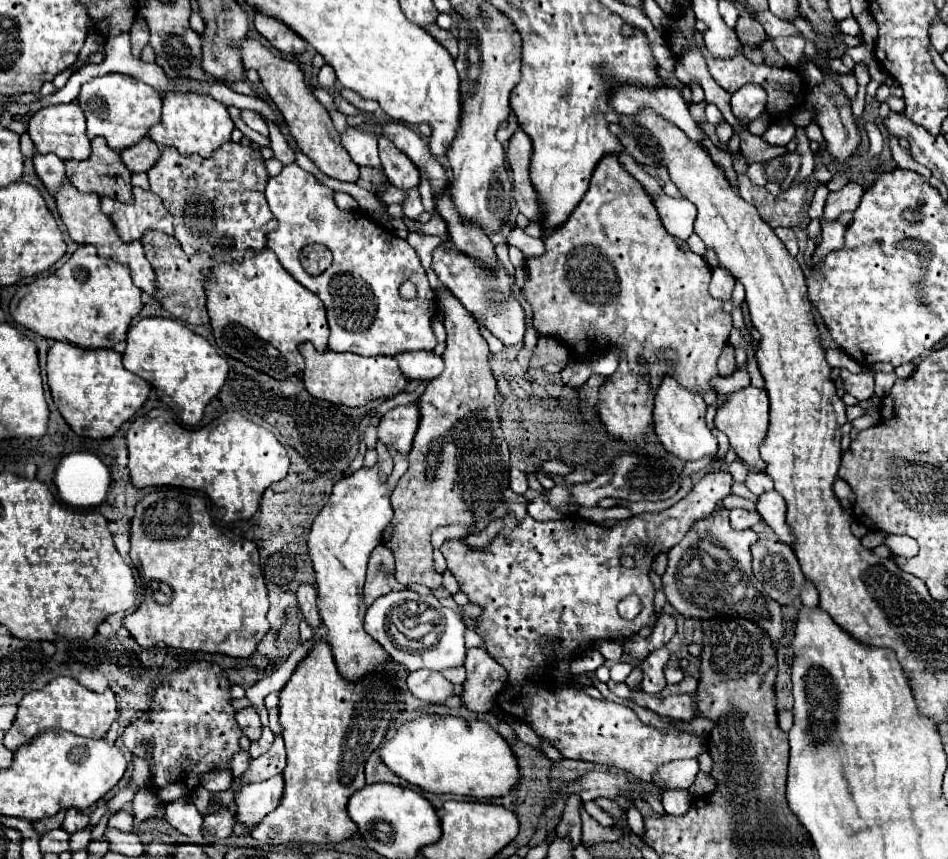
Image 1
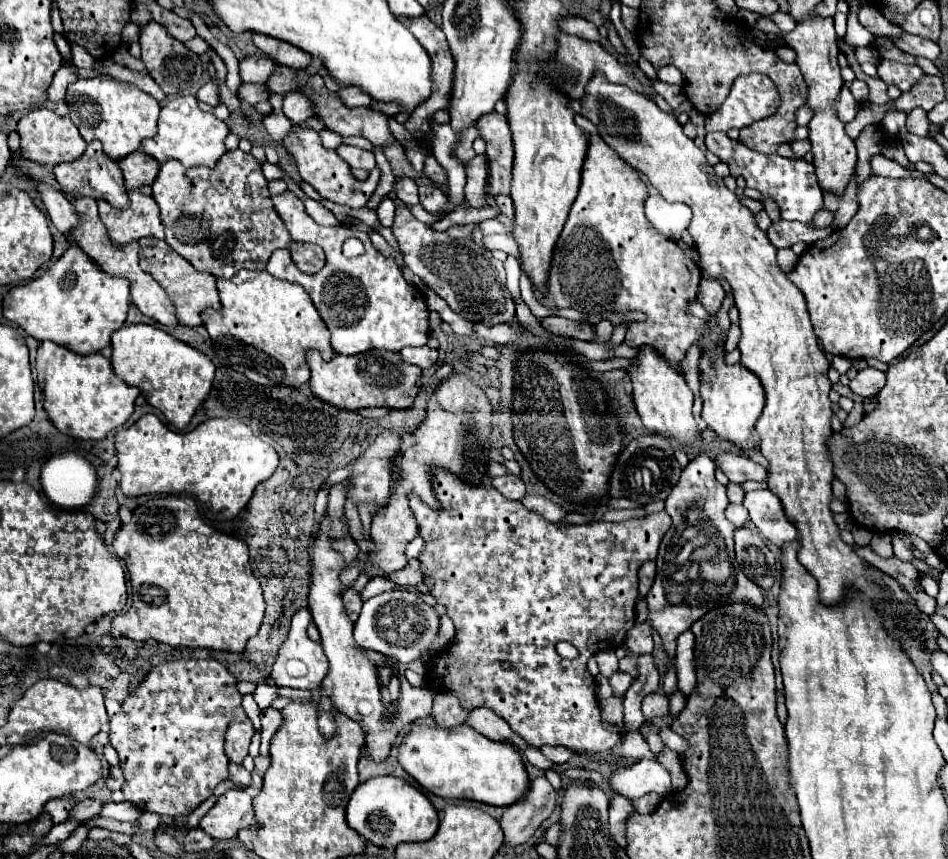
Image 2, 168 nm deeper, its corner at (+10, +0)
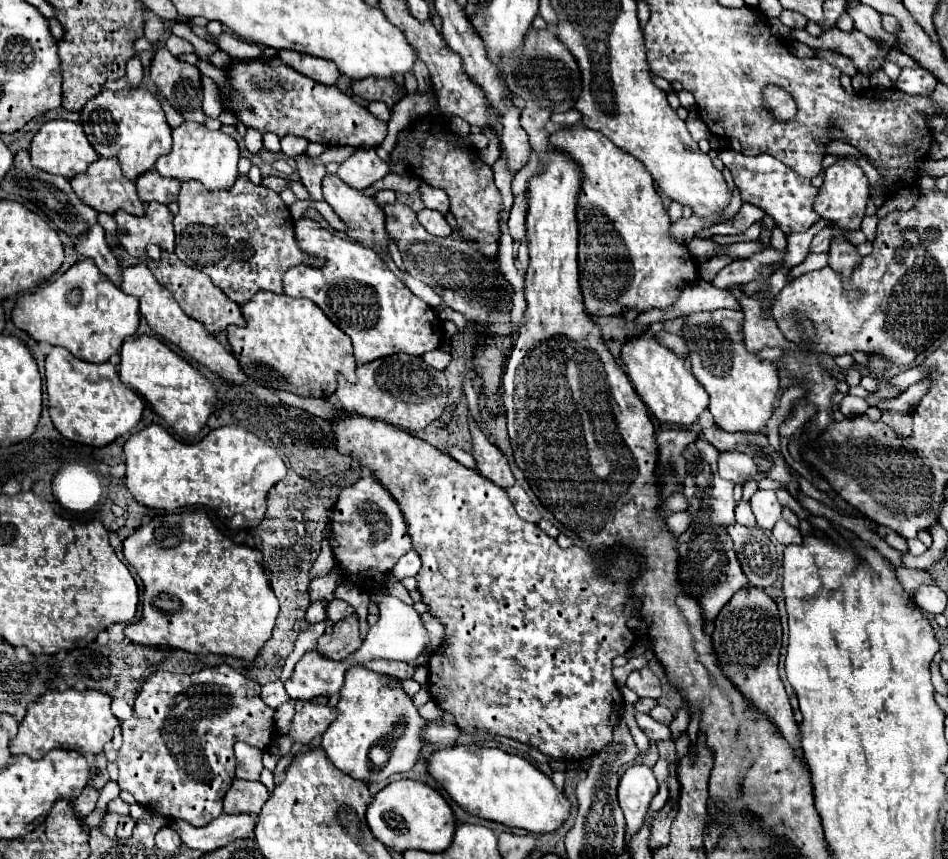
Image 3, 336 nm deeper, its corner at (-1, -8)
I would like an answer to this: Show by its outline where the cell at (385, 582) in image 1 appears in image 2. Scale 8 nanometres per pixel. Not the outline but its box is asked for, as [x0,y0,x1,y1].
[343,587,361,621]

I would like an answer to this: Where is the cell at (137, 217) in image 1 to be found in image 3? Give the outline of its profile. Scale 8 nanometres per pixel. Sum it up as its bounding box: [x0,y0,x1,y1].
[114,201,174,257]

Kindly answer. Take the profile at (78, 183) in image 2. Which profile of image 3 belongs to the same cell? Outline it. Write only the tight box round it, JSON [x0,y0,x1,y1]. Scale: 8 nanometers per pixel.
[70,157,144,215]

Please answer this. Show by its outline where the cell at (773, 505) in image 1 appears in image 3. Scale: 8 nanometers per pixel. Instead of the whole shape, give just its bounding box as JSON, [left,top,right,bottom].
[748,491,782,531]

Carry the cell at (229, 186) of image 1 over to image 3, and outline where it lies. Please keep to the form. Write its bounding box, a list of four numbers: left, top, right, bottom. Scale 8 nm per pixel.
[174,177,310,305]

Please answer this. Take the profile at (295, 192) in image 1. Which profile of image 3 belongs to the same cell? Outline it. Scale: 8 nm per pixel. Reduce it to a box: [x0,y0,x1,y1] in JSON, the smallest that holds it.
[284,219,444,365]

